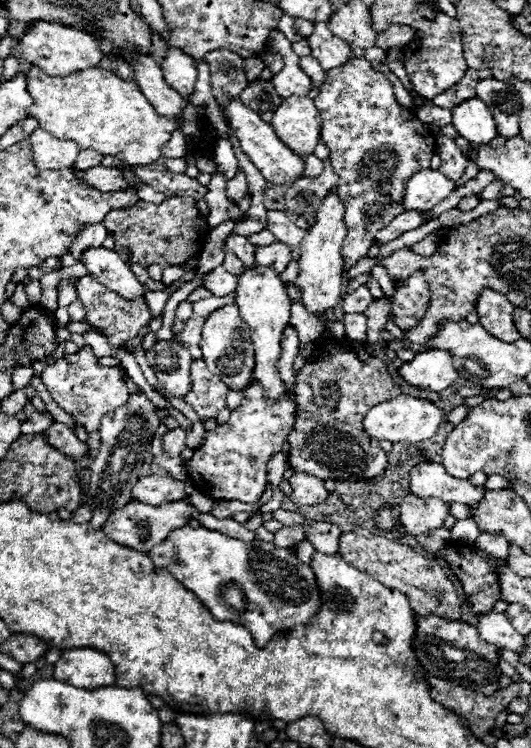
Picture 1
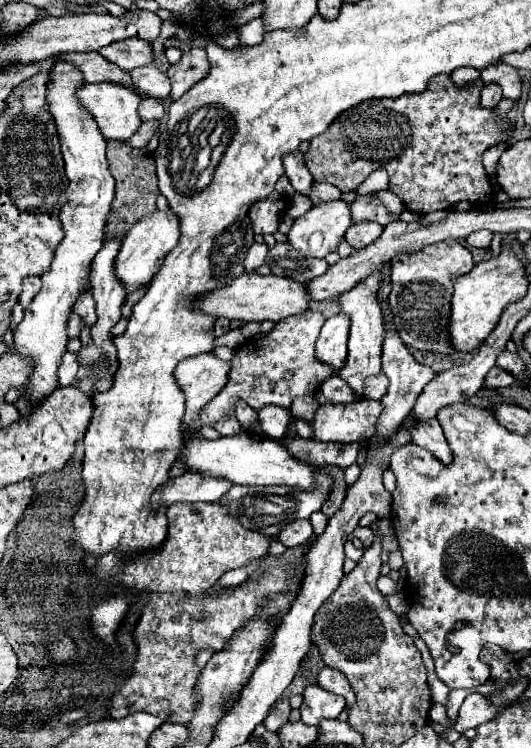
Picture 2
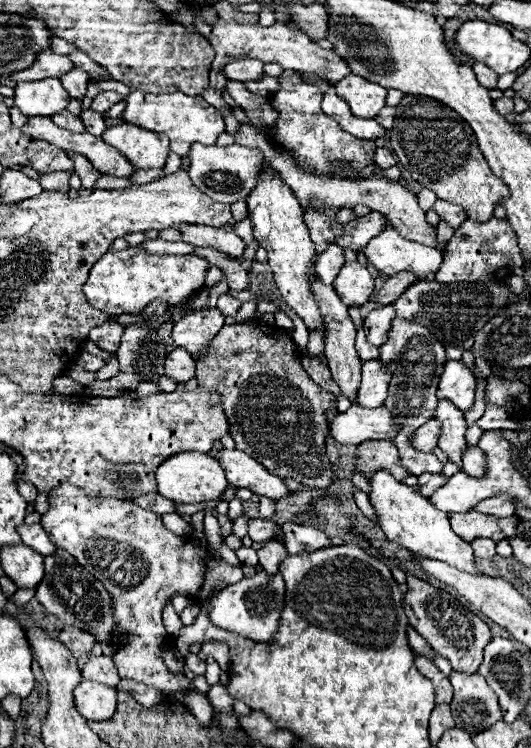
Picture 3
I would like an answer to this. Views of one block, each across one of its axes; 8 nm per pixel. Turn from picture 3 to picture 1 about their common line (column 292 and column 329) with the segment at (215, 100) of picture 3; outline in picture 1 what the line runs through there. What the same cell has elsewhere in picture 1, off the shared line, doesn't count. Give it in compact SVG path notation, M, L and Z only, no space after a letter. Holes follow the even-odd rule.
M324 22L314 24L314 34L308 38L308 46L312 48L312 56L322 64L326 72L344 66L352 56L350 46L342 38L334 36Z

